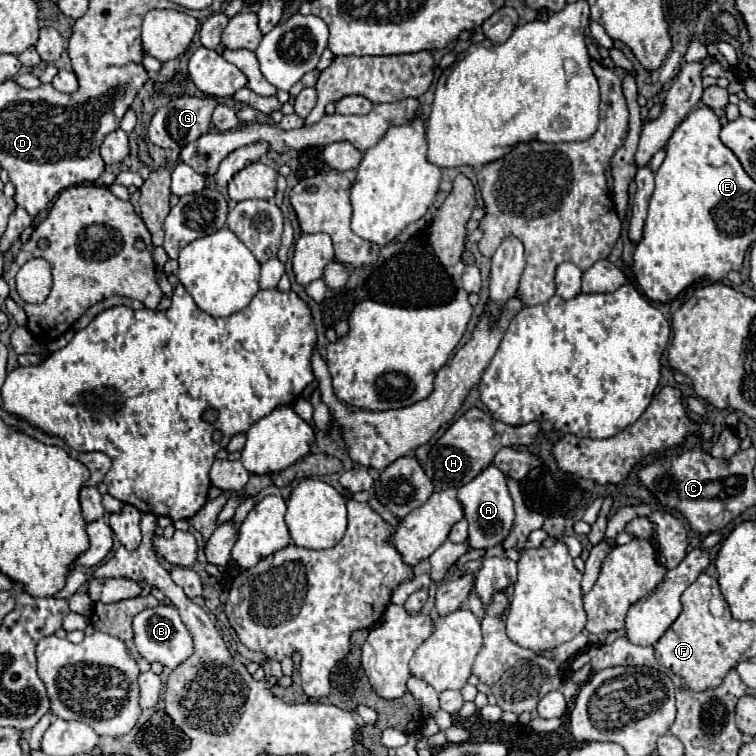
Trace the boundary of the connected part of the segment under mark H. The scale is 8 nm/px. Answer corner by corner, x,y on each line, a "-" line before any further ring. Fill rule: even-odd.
470,408
466,414
462,414
448,430
446,434
432,446
424,472
434,482
434,490
446,490
446,488
460,488
468,480
476,478
496,456
496,452
504,446
512,444
532,444
536,432
540,430
538,421
530,422
526,426
508,426
504,422
494,420
486,412
478,408

